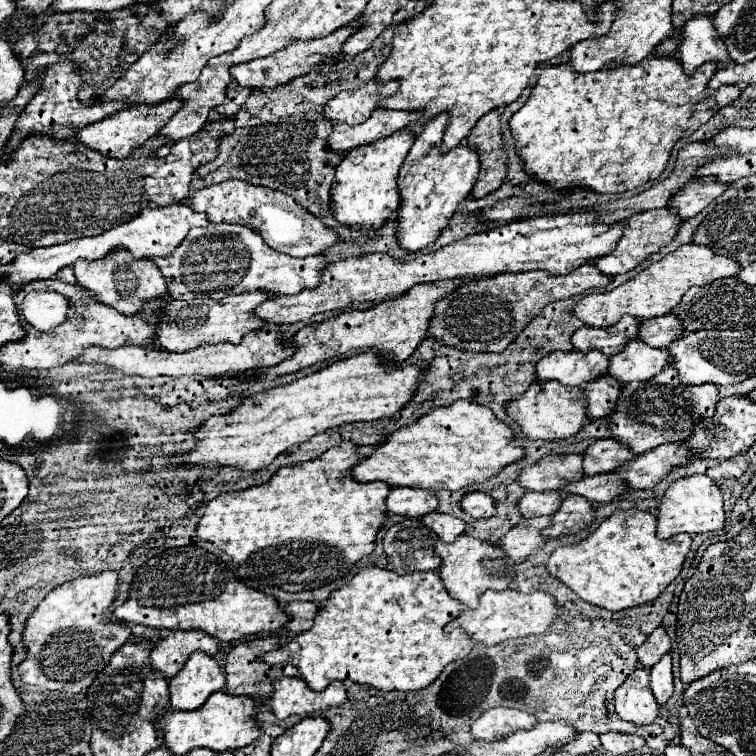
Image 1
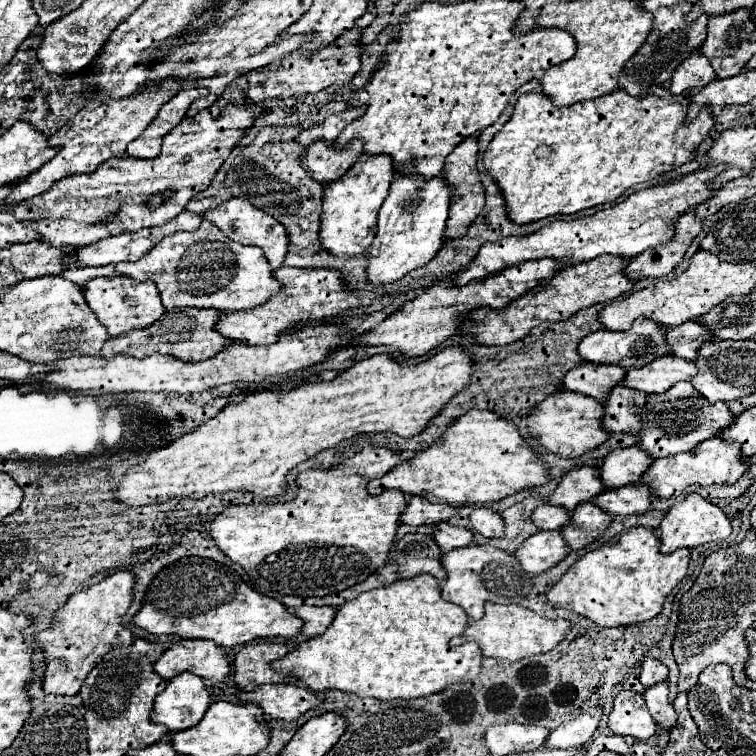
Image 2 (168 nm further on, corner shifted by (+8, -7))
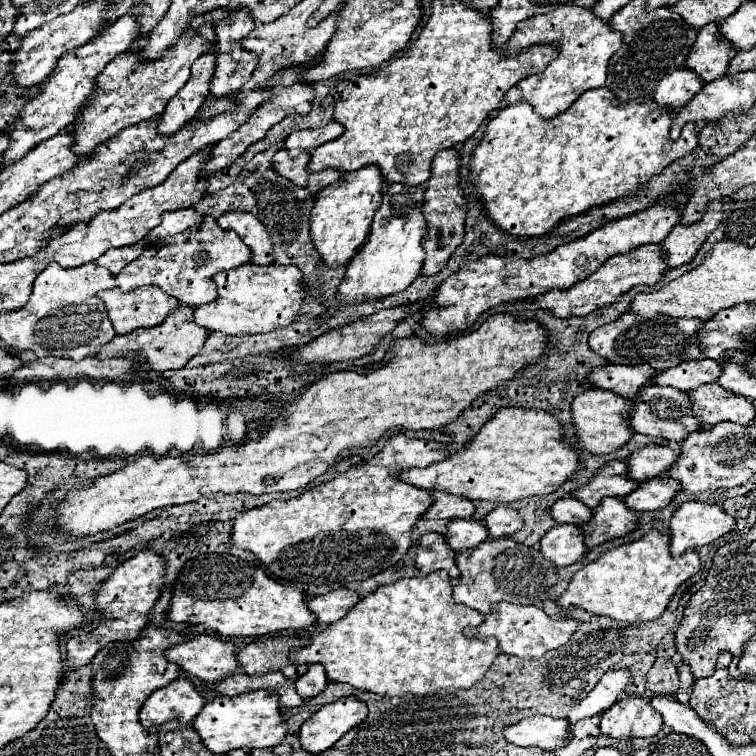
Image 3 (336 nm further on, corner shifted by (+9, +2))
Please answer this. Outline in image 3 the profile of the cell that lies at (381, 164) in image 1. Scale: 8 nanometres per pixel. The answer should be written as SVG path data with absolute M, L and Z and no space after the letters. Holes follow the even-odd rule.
M364 167L352 175L342 175L336 183L324 187L324 191L316 195L310 215L310 237L328 267L346 265L364 245L374 213L382 203L382 185L380 173L374 167Z

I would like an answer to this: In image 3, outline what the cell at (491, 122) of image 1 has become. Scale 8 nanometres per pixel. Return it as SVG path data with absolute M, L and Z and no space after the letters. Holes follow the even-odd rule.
M454 149L448 151L440 151L434 161L432 161L432 169L430 169L430 179L426 181L426 193L424 193L424 219L428 225L428 233L422 239L422 247L426 251L424 263L422 263L422 273L424 277L436 275L440 273L448 259L452 257L452 253L456 251L456 247L462 243L464 239L464 219L466 219L466 199L460 187L460 175L458 175L458 153Z

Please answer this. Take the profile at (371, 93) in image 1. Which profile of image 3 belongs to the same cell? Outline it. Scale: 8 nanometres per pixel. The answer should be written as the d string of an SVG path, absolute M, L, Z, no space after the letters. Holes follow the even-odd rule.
M330 121L326 127L320 129L304 129L304 131L294 131L288 135L288 139L284 141L284 147L288 149L288 155L294 159L300 153L310 153L312 149L334 141L336 137L340 137L342 133L342 125L336 121Z

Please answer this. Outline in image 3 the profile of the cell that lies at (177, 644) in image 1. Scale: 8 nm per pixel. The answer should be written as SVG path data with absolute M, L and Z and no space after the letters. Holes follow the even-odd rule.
M198 635L198 637L192 637L192 639L180 643L180 645L172 645L166 651L166 657L170 661L174 661L176 665L180 665L184 673L196 675L202 681L220 681L220 679L232 675L232 671L238 667L234 643L224 641L224 639L216 637L216 635Z

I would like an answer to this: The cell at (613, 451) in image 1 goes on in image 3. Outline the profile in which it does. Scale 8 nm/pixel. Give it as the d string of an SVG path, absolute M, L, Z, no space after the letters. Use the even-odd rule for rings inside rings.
M646 445L638 451L634 451L626 463L628 463L628 475L636 479L638 483L654 479L668 471L676 459L680 457L680 447L668 447L668 445Z

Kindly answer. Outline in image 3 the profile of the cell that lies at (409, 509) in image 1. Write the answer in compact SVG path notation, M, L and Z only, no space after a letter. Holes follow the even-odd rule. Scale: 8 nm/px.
M434 491L434 505L424 513L424 519L470 519L474 503L466 497Z

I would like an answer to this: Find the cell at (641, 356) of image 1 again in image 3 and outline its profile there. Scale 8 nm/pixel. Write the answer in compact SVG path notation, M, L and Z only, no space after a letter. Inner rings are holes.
M700 359L690 363L680 363L680 367L672 367L658 375L656 385L668 385L680 391L694 391L700 385L714 383L722 373L722 365L712 359Z

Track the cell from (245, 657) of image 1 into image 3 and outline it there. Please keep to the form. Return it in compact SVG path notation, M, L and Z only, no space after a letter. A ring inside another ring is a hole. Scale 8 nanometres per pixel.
M276 635L270 639L260 639L246 645L238 653L238 663L246 671L246 675L262 675L266 671L282 671L288 679L298 679L308 671L308 665L292 665L288 661L288 651L294 647L302 647L304 641L300 637Z

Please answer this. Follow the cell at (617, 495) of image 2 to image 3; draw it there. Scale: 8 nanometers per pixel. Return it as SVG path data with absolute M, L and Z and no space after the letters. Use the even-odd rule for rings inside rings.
M660 475L656 479L650 479L648 483L642 483L636 491L622 497L622 501L634 509L634 511L660 511L670 505L670 501L676 497L676 493L682 491L680 481Z

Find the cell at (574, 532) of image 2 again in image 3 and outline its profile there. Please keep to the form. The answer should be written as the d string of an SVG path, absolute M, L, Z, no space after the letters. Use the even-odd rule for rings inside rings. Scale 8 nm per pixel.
M608 497L596 509L592 521L582 525L586 535L586 545L596 547L606 541L618 539L634 531L638 525L638 513L628 509L622 499Z

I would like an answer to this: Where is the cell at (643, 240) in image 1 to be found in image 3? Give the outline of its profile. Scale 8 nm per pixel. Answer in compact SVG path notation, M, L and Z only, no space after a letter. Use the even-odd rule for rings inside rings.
M716 199L708 205L708 213L700 221L692 225L676 225L670 231L668 239L662 243L666 251L666 263L670 267L680 267L690 263L700 251L700 247L704 245L704 241L708 239L708 235L720 225L722 219L724 219L722 201Z

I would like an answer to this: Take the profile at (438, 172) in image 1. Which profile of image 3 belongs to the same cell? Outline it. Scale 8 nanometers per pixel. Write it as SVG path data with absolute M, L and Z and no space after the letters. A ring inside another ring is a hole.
M400 183L388 187L372 221L368 241L346 265L346 275L336 291L338 301L354 305L396 295L420 275L424 259L424 247L420 247L420 237L424 237L424 217L420 215L420 207L424 205L422 193L424 187L404 187Z

